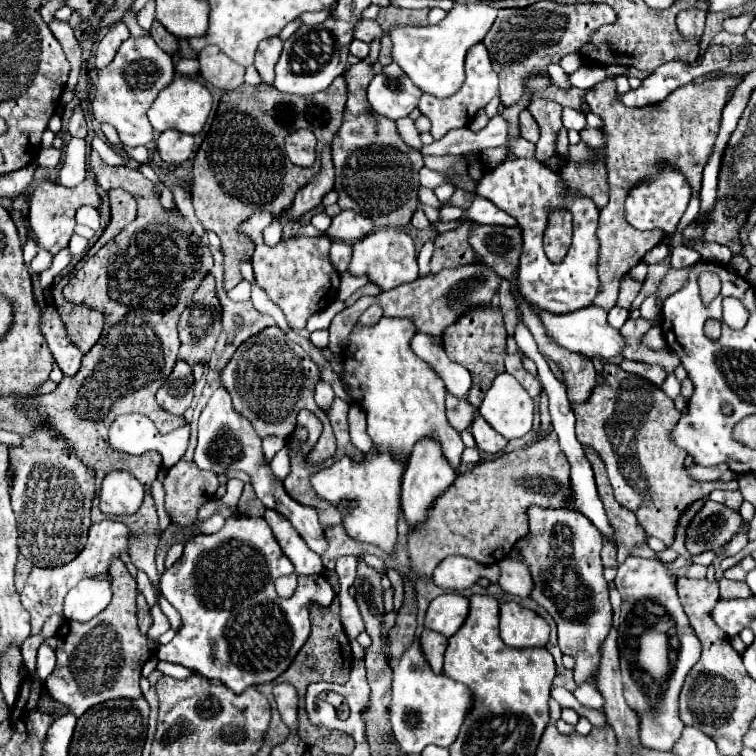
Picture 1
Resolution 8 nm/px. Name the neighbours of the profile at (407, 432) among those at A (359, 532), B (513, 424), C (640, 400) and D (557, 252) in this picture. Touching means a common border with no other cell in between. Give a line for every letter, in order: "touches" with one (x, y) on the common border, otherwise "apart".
A: touches (390, 455)
B: apart
C: apart
D: apart

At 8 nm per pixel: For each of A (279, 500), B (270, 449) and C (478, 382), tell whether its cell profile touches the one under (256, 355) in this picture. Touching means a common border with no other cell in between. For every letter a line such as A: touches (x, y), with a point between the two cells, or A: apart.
A: touches (239, 412)
B: touches (274, 436)
C: apart

